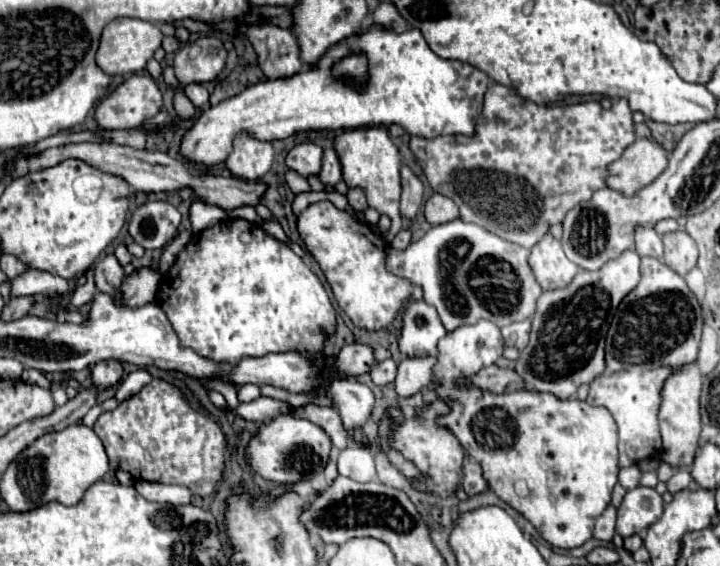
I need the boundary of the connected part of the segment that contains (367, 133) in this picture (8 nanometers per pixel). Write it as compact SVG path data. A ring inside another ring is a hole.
M363 127L345 131L335 139L335 149L339 149L339 159L343 161L343 181L347 187L363 187L367 193L369 207L377 209L383 215L389 215L391 229L383 235L383 239L389 243L395 233L403 227L403 217L399 211L399 199L401 199L401 153L397 145L391 141L389 133L381 127Z

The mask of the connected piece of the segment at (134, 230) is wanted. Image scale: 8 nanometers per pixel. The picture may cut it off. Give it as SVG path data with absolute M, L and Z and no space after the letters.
M151 201L141 205L129 223L131 237L143 249L161 249L177 235L181 213L167 201Z

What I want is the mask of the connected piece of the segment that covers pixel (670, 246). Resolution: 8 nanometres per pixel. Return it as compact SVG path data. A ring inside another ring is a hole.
M673 231L663 235L663 263L669 265L679 275L685 275L697 265L697 245L685 231Z

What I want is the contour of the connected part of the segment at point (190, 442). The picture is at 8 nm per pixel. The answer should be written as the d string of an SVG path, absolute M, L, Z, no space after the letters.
M153 379L137 395L121 401L117 409L103 413L93 429L95 433L99 433L107 449L111 469L127 471L137 481L143 479L143 481L185 485L187 489L191 489L193 495L201 497L211 495L215 491L215 485L221 481L225 469L225 447L227 447L225 433L207 413L195 411L187 401L187 397L165 379Z

